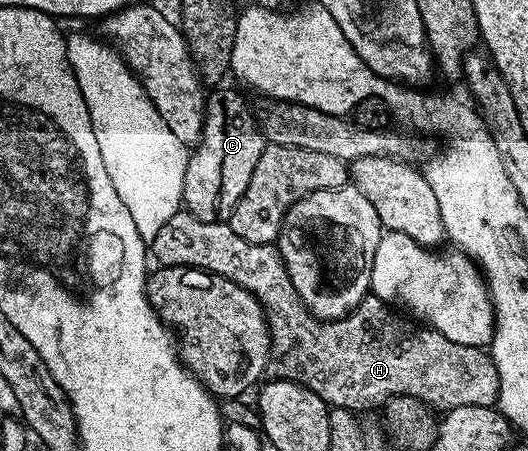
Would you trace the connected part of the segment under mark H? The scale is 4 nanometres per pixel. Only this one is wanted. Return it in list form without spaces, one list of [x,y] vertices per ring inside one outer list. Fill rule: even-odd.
[[[178,211],[163,223],[163,227],[159,227],[151,242],[151,253],[161,260],[158,262],[162,266],[187,265],[191,269],[205,269],[208,273],[223,275],[239,283],[239,287],[255,295],[255,299],[259,299],[265,308],[265,318],[269,321],[271,347],[266,374],[279,381],[298,381],[300,385],[306,385],[330,407],[358,407],[369,400],[384,403],[392,397],[414,397],[427,403],[434,411],[497,404],[499,373],[495,371],[492,356],[485,349],[451,343],[447,335],[402,315],[396,308],[372,295],[361,300],[346,317],[336,317],[334,321],[317,317],[303,303],[299,291],[295,291],[295,283],[291,283],[291,275],[287,275],[287,267],[276,248],[239,239],[227,223],[204,221],[188,211]]]

